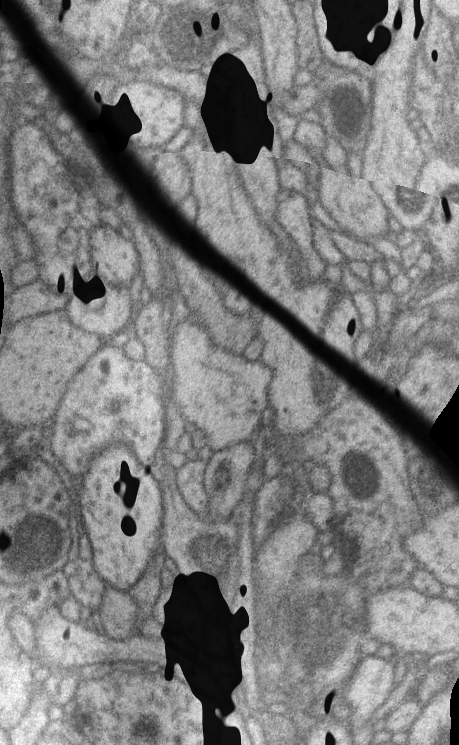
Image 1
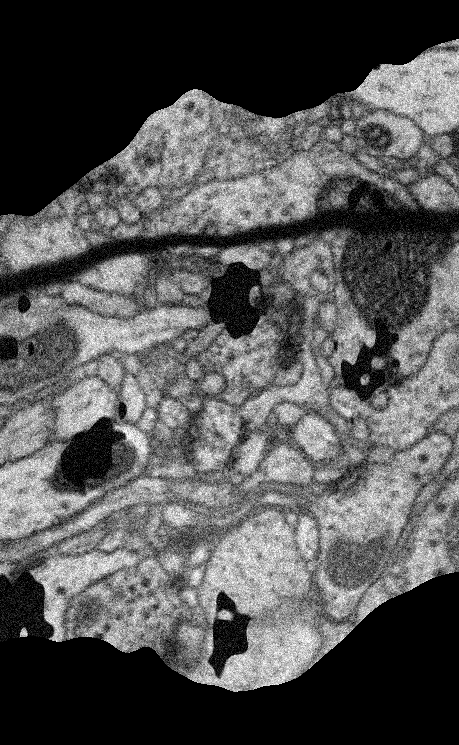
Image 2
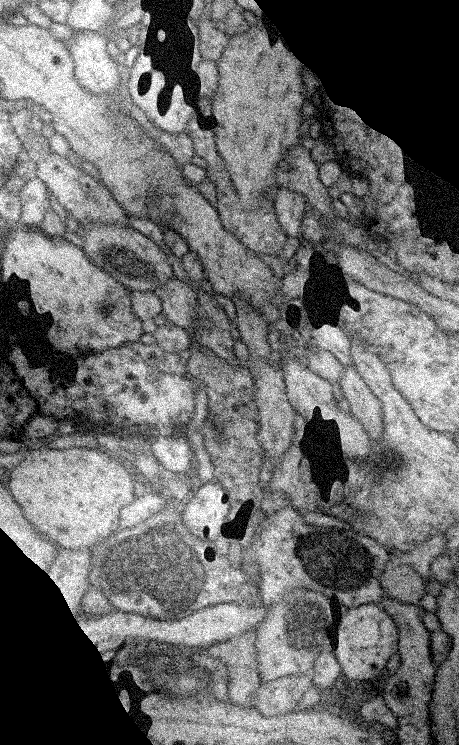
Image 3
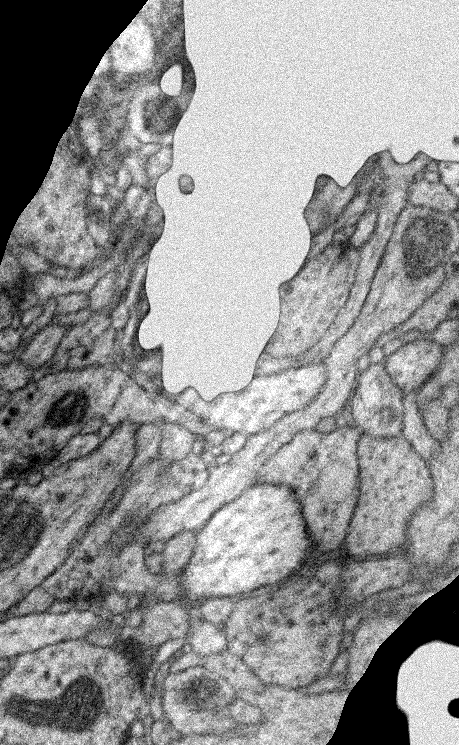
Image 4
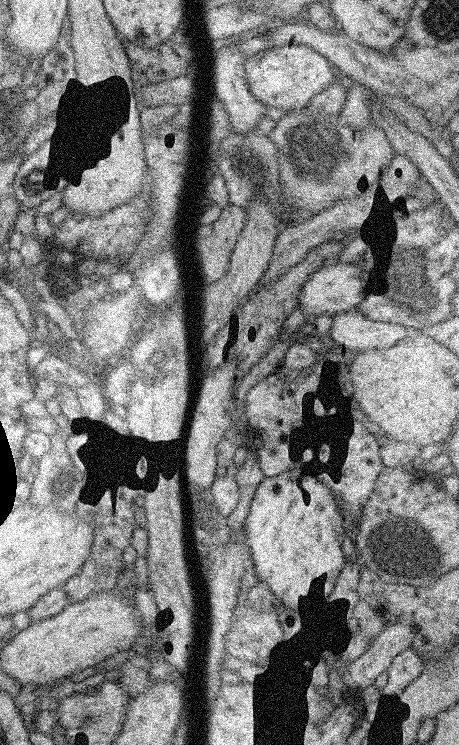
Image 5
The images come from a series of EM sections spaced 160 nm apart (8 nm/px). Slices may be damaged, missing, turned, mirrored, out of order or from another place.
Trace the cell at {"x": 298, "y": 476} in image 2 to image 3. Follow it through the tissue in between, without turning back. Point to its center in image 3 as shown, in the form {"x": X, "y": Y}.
{"x": 175, "y": 452}

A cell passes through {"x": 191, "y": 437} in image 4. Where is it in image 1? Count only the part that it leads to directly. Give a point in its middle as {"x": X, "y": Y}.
{"x": 227, "y": 470}

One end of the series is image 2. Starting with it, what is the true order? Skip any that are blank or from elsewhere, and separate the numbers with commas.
2, 3, 5, 1, 4

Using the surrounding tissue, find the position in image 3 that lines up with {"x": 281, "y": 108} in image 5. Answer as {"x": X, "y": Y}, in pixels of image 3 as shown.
{"x": 347, "y": 616}

